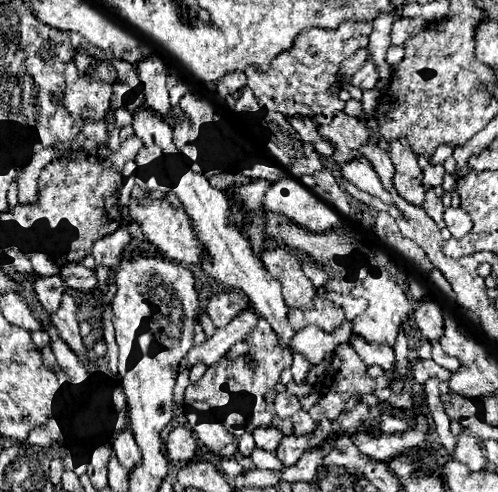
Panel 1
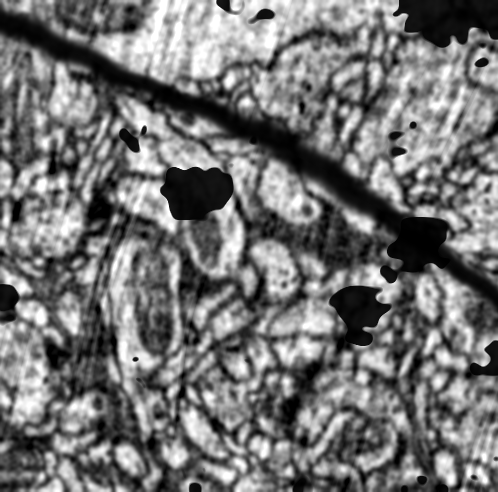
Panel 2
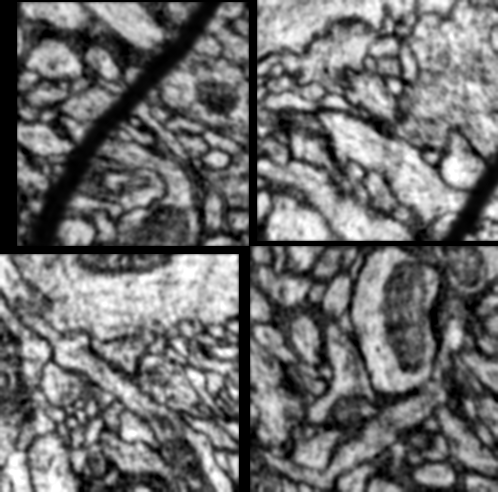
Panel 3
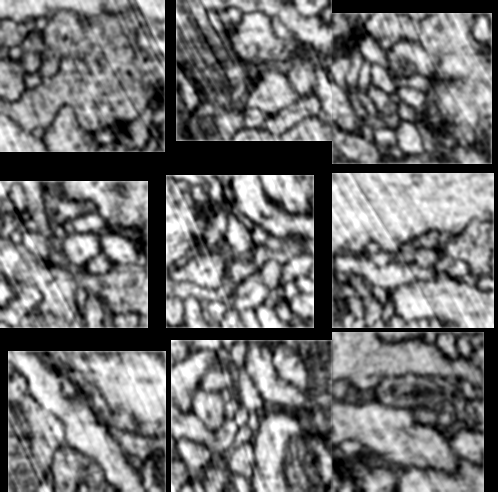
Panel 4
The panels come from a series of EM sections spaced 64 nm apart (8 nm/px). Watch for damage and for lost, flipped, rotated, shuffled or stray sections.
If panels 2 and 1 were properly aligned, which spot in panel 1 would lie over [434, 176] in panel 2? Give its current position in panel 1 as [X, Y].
[448, 164]

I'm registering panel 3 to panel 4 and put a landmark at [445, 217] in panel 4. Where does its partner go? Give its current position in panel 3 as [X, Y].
[286, 37]

